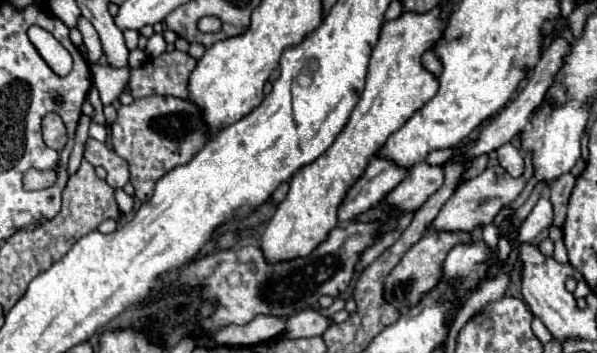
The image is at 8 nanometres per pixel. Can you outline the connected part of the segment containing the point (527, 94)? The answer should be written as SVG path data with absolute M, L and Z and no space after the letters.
M553 38L553 40L551 40L551 46L543 52L543 56L541 56L539 64L535 66L533 76L529 78L525 90L523 90L521 94L517 94L517 96L515 96L515 98L513 98L513 100L511 100L511 102L509 102L509 104L497 114L497 118L493 118L493 120L481 130L479 140L477 140L477 144L475 144L473 148L461 150L463 154L467 154L469 158L477 158L479 154L485 154L485 152L497 150L499 146L511 142L511 138L513 138L515 134L519 134L519 132L527 126L531 112L541 104L541 100L543 100L547 88L551 86L551 80L555 80L555 72L559 72L559 64L563 64L563 56L567 56L567 44L569 44L569 42L567 42L565 38Z

